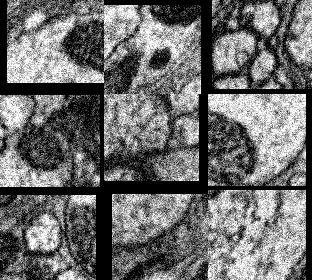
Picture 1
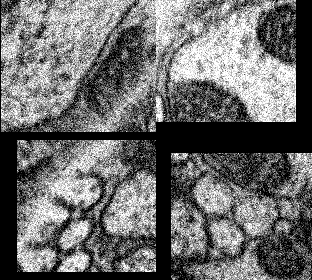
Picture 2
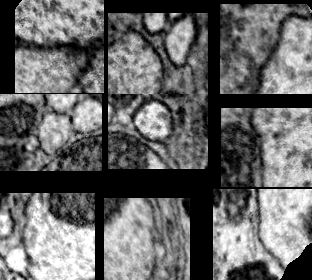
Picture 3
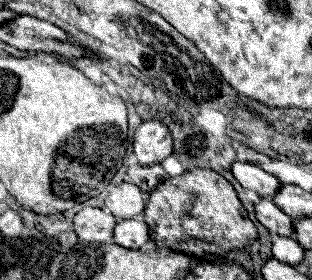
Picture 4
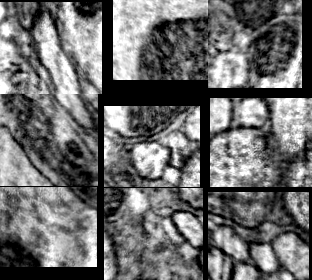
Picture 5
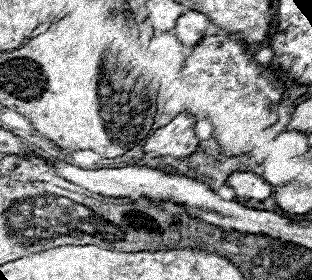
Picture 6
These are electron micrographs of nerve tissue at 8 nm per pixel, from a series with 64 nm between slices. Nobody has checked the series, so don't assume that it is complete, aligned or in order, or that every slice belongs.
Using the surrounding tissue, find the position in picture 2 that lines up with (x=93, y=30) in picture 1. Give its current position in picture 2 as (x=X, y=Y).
(x=279, y=14)

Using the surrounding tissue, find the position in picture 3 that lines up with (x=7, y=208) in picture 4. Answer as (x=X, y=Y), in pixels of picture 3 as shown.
(x=10, y=239)

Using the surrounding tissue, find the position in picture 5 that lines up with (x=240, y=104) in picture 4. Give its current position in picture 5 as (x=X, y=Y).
(x=121, y=232)

